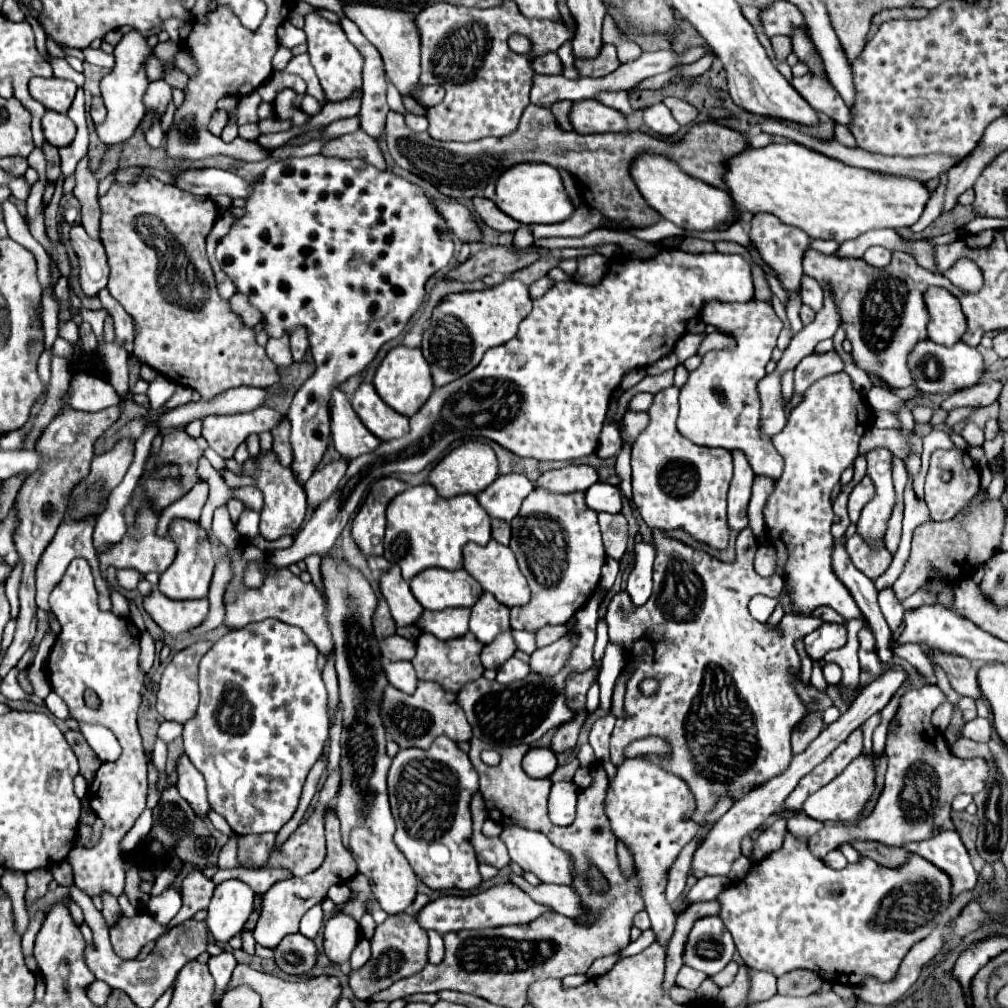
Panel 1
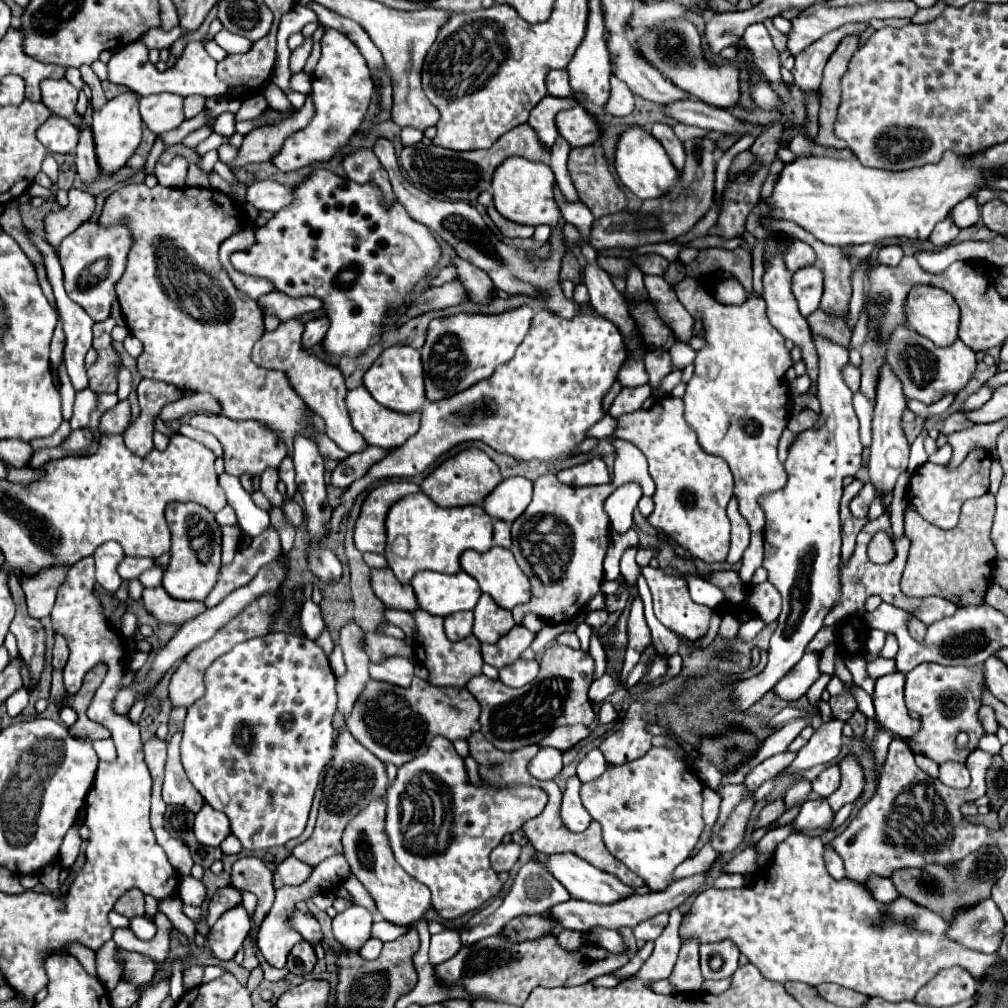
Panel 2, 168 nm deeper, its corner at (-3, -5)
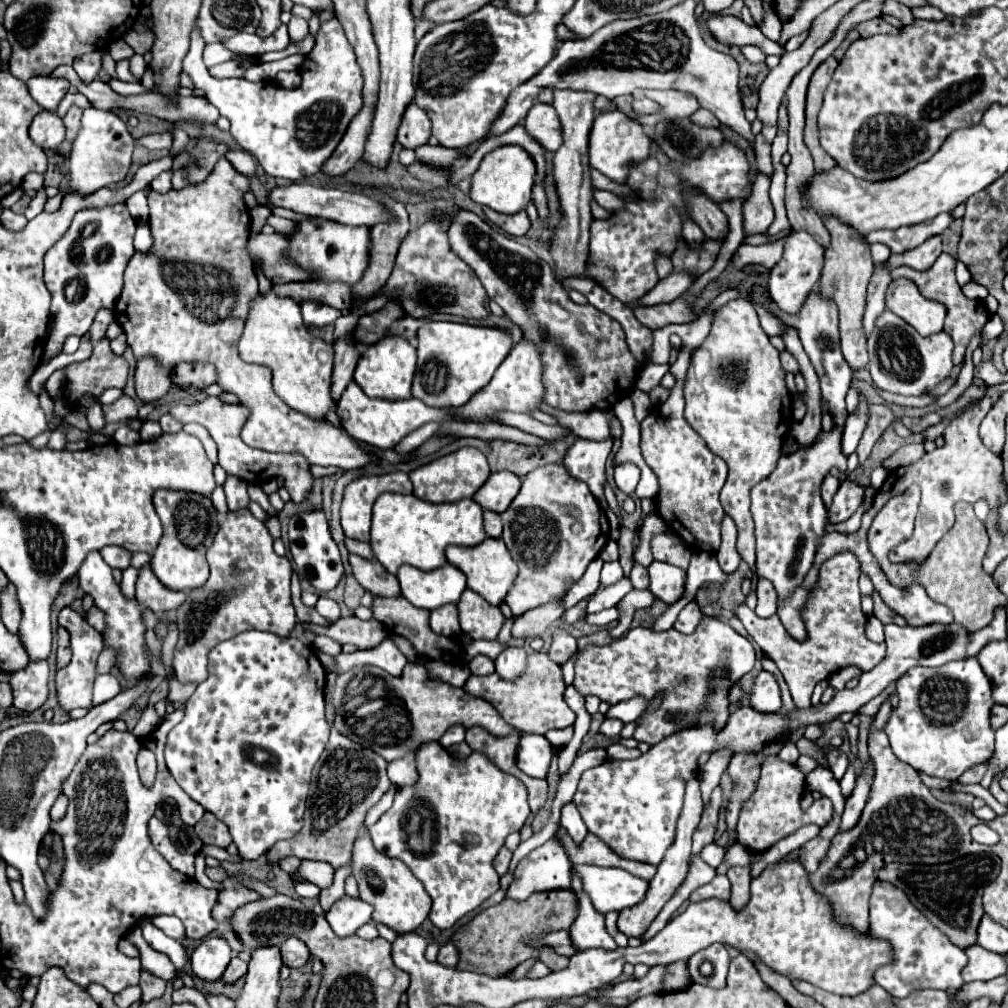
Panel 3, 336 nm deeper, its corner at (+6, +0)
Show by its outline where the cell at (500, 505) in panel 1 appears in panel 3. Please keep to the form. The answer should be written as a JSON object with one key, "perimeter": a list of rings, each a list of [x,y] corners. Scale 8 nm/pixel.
{"perimeter":[[[508,470],[494,472],[484,482],[484,486],[474,494],[474,500],[484,508],[492,512],[504,512],[514,496],[518,494],[520,478]]]}

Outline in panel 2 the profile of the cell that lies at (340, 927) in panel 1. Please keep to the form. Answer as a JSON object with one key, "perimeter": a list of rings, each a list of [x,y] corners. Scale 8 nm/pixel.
{"perimeter":[[[351,905],[347,911],[337,913],[333,919],[335,941],[339,941],[345,951],[359,951],[371,937],[371,925],[371,913],[359,905]]]}

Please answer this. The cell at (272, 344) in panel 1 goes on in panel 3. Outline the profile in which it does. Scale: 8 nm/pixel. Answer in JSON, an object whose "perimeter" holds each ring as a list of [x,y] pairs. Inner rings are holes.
{"perimeter":[[[274,290],[266,294],[258,294],[254,302],[250,302],[246,326],[238,344],[240,356],[246,362],[256,362],[272,368],[272,384],[274,392],[294,410],[304,412],[316,420],[324,420],[326,412],[334,408],[330,396],[330,374],[332,374],[332,358],[334,346],[316,338],[308,332],[302,322],[300,306],[290,298],[280,298]],[[314,362],[318,366],[314,370]],[[318,394],[318,400],[316,400]]]}

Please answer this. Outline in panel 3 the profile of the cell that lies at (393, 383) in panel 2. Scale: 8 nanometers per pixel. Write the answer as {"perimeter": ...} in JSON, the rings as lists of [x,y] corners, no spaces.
{"perimeter":[[[384,336],[376,344],[368,346],[358,360],[354,382],[370,396],[370,398],[386,398],[386,400],[406,400],[412,398],[412,378],[416,370],[416,350],[402,336]]]}

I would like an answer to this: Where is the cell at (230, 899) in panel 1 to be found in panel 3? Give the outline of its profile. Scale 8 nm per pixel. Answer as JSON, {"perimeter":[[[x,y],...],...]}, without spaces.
{"perimeter":[[[208,938],[204,940],[190,956],[192,974],[204,982],[220,980],[226,966],[230,964],[234,952],[222,938]]]}

